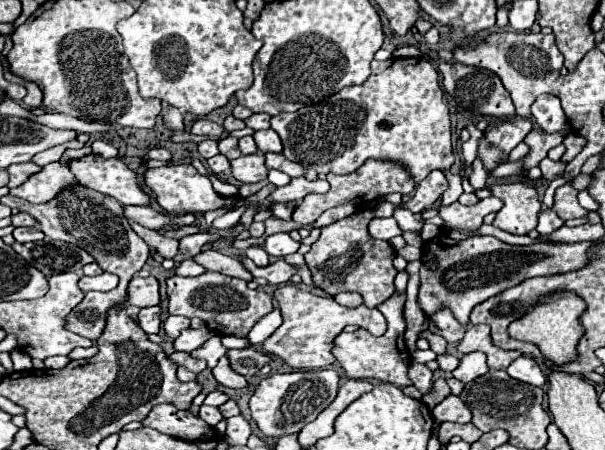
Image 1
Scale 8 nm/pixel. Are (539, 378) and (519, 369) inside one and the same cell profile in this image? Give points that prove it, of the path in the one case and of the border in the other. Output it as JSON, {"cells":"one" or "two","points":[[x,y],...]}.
{"cells":"one","points":[[529,373]]}

